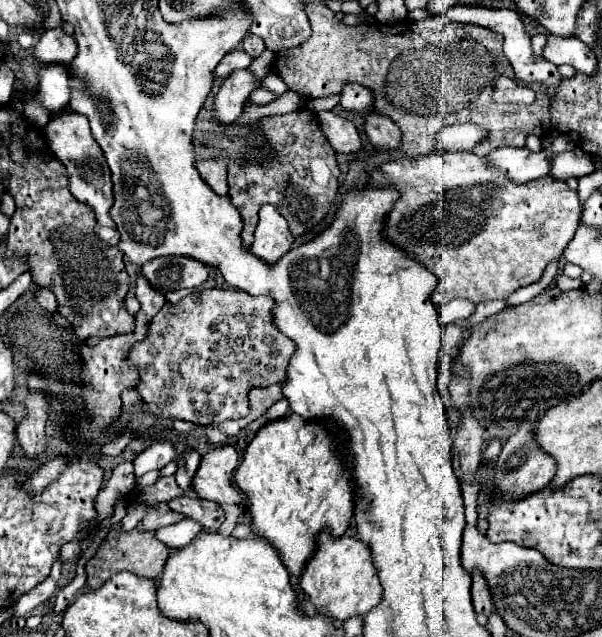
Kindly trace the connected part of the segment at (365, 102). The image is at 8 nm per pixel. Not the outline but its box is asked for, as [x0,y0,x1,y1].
[340,84,372,112]

